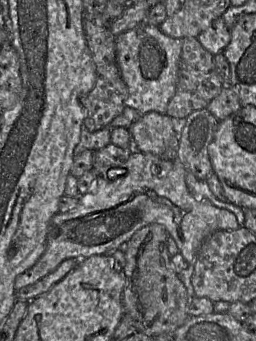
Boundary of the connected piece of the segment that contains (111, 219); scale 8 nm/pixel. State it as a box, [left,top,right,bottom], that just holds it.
[16,149,240,291]

